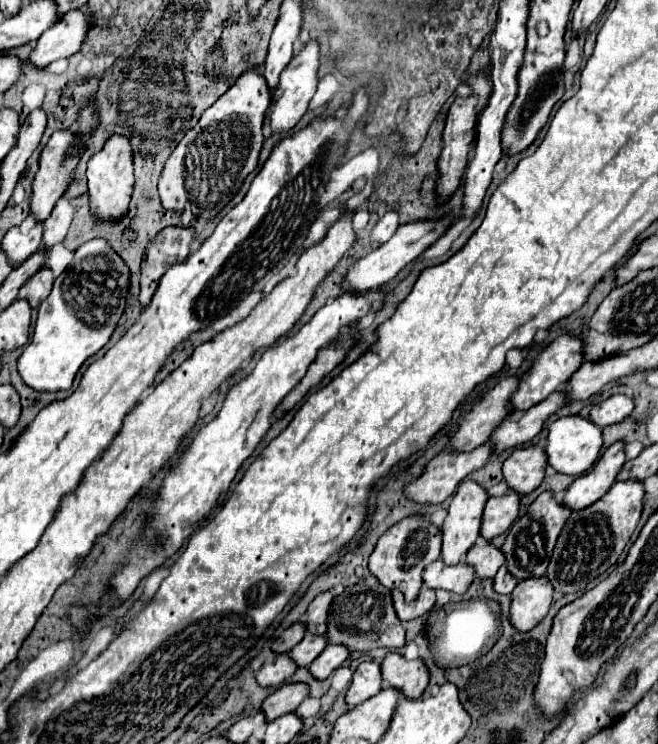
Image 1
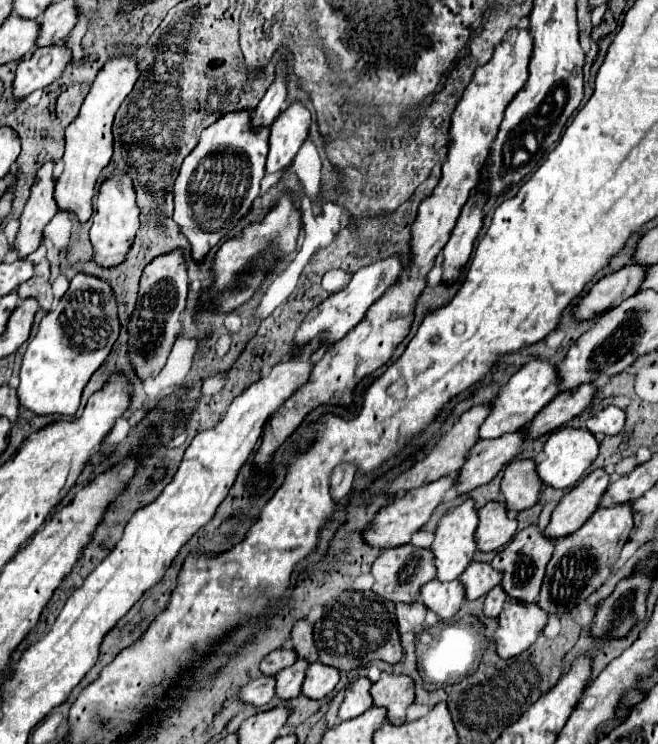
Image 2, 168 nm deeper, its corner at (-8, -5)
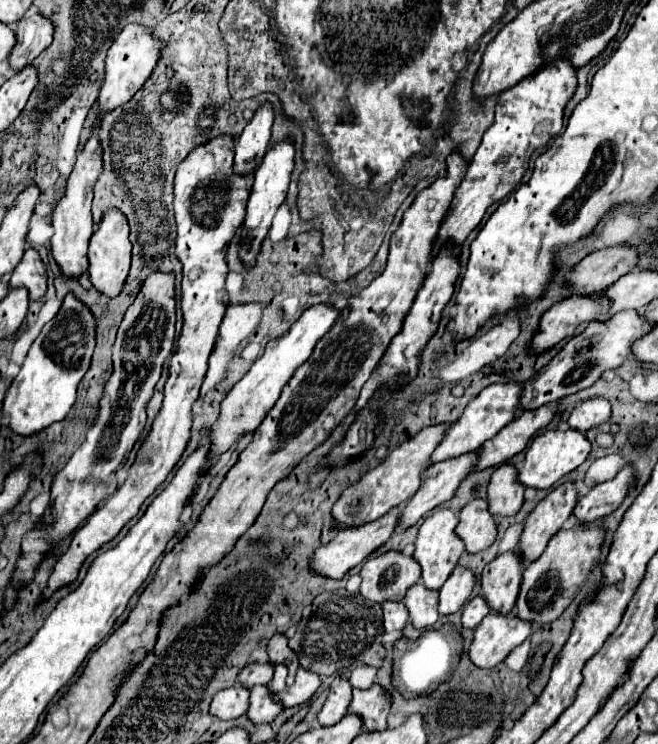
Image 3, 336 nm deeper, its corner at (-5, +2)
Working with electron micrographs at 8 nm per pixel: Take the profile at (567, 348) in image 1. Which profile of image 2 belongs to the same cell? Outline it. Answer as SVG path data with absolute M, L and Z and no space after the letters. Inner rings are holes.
M528 360L496 394L494 402L490 404L490 414L486 416L484 424L480 426L480 440L500 438L508 432L522 430L554 396L558 394L558 376L552 364L546 360Z

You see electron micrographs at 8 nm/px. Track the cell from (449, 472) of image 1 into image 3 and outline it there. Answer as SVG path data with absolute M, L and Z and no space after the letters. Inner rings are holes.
M401 505L393 507L385 517L379 517L377 521L371 521L367 525L359 525L353 529L339 529L337 535L325 547L319 547L315 551L315 555L311 559L311 569L315 573L321 573L321 575L327 575L333 579L343 577L349 569L363 563L373 551L377 551L381 545L385 545L391 539L391 535L395 533L395 529L399 525L399 515L401 515Z

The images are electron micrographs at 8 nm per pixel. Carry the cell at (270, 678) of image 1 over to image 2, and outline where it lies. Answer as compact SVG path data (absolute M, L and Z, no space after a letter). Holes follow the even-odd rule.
M260 676L258 680L250 680L240 688L238 700L246 706L260 708L274 698L274 676Z

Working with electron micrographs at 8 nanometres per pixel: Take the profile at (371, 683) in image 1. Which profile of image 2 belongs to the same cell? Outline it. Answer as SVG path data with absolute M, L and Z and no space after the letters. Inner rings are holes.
M358 678L354 680L344 694L344 702L338 710L340 720L352 720L372 708L372 696L370 696L370 686L372 682L368 678Z

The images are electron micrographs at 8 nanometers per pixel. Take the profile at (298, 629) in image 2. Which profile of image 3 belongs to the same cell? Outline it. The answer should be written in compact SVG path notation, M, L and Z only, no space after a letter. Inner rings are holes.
M277 633L271 637L267 649L269 649L269 661L285 663L289 667L289 677L295 677L295 673L299 669L299 661L297 661L297 653L293 653L293 649L289 649L289 639L283 633Z

